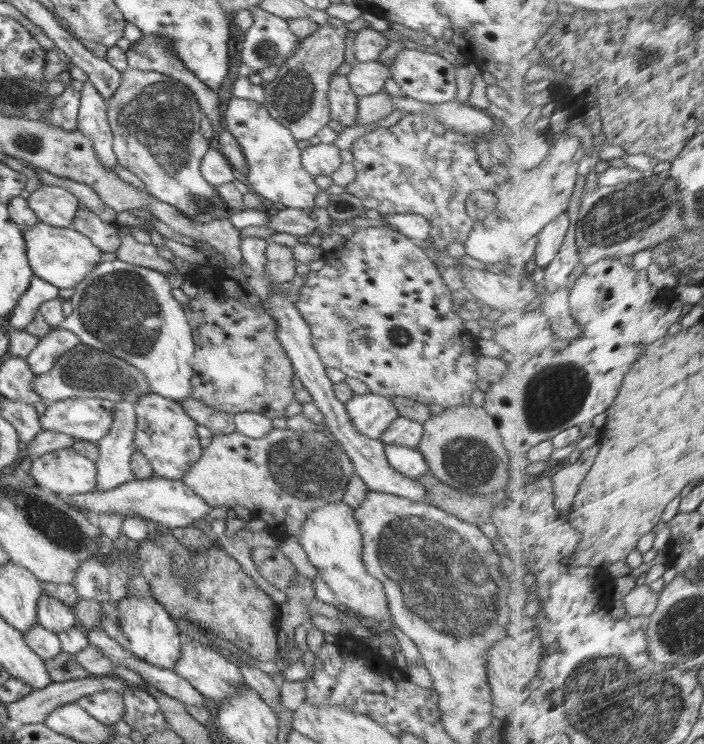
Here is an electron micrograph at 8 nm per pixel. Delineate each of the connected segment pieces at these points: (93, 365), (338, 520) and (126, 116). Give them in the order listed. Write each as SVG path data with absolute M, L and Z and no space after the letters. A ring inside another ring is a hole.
M78 343L72 350L58 358L48 372L36 375L31 386L46 405L66 398L98 397L114 403L130 401L136 406L140 395L152 392L143 375L138 368L126 364L118 356Z
M344 501L320 506L310 512L298 533L298 542L306 552L308 560L318 575L336 596L335 603L350 608L350 613L358 612L358 617L372 616L380 620L388 616L387 598L382 582L368 574L362 558L362 534L358 522L354 520L354 509Z
M128 67L121 74L120 86L104 105L117 164L134 173L146 185L148 194L176 207L194 221L228 219L231 211L199 170L210 148L200 132L203 120L200 106L188 86L156 71Z

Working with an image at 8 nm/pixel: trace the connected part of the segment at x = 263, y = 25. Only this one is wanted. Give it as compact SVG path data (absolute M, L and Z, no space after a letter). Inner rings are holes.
M259 5L253 10L254 23L245 32L241 61L252 71L271 64L282 67L300 47L300 38L290 30L287 20L266 12Z

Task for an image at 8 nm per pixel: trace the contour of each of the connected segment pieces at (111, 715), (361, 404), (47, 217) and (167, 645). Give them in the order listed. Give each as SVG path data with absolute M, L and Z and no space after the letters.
M112 690L96 691L80 697L76 703L102 725L113 727L123 719L123 695Z
M354 394L345 405L352 424L368 438L380 439L383 431L390 426L394 419L399 417L398 410L394 407L392 400L378 394Z
M40 186L27 200L38 221L57 227L71 227L76 216L78 198L60 186Z
M126 596L118 602L102 605L101 613L101 628L106 631L107 636L143 662L174 670L181 652L180 636L173 614L168 613L161 602L155 601L152 596Z

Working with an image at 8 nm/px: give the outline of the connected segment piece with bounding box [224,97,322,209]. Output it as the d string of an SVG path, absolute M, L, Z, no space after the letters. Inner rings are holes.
M233 97L224 112L227 132L240 146L245 161L245 175L240 177L257 196L272 202L282 202L285 208L309 209L314 207L316 194L322 191L301 164L301 150L290 130L282 126L266 111L262 102Z

